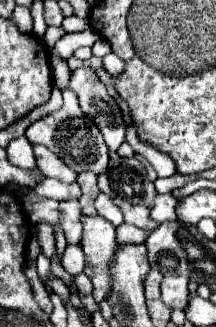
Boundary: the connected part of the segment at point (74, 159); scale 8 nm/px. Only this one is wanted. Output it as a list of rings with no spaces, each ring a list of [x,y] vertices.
[[[70,88],[65,89],[65,106],[61,110],[57,110],[55,114],[49,114],[49,116],[33,122],[27,128],[25,136],[31,144],[47,146],[51,152],[55,152],[77,174],[89,170],[89,172],[95,172],[99,176],[107,170],[109,148],[107,148],[99,128],[93,124],[93,120],[87,120],[87,116],[81,112],[81,108],[77,104],[77,96]]]

